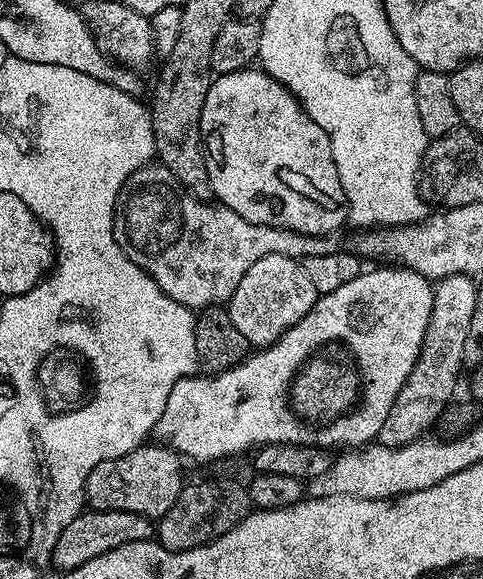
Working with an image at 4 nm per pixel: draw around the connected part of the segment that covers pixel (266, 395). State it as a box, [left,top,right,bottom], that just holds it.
[154,265,434,463]

